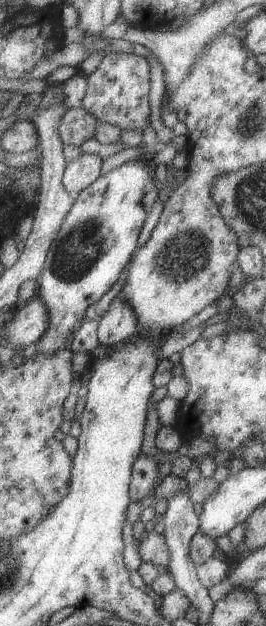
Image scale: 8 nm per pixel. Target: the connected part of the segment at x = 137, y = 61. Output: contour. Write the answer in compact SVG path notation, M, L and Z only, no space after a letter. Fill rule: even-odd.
M134 53L106 54L97 70L87 77L84 108L100 123L108 123L119 129L146 130L150 120L150 65L148 60Z

